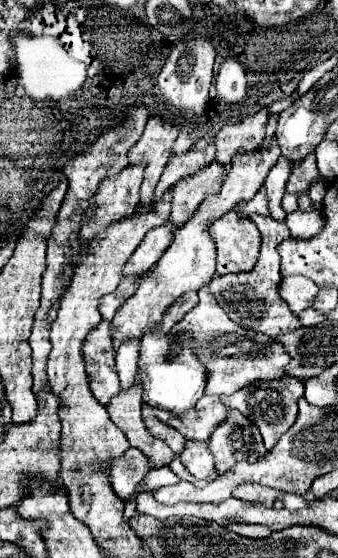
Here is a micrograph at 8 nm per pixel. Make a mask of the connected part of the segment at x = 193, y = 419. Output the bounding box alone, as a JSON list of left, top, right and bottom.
[156,396,226,442]

